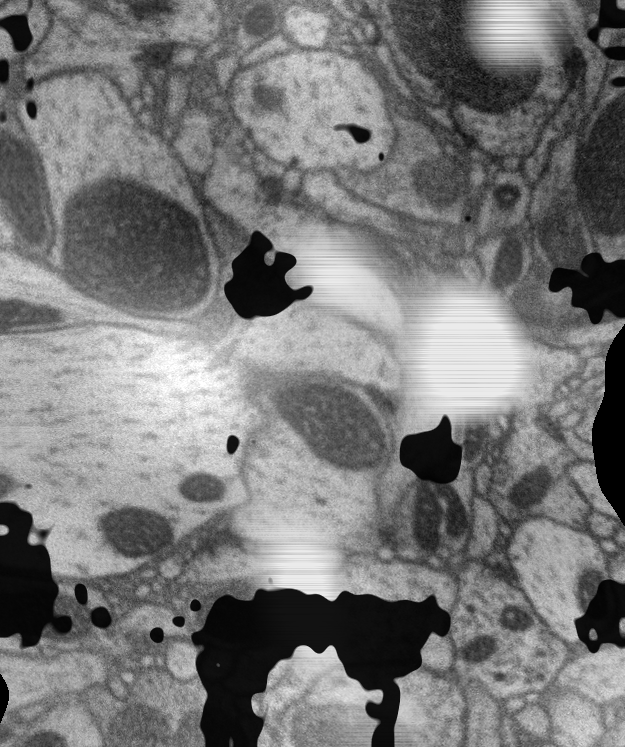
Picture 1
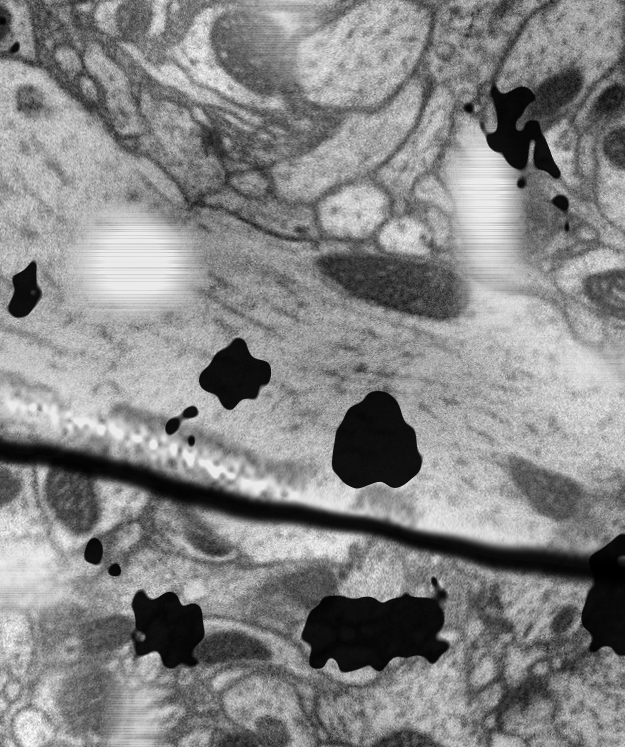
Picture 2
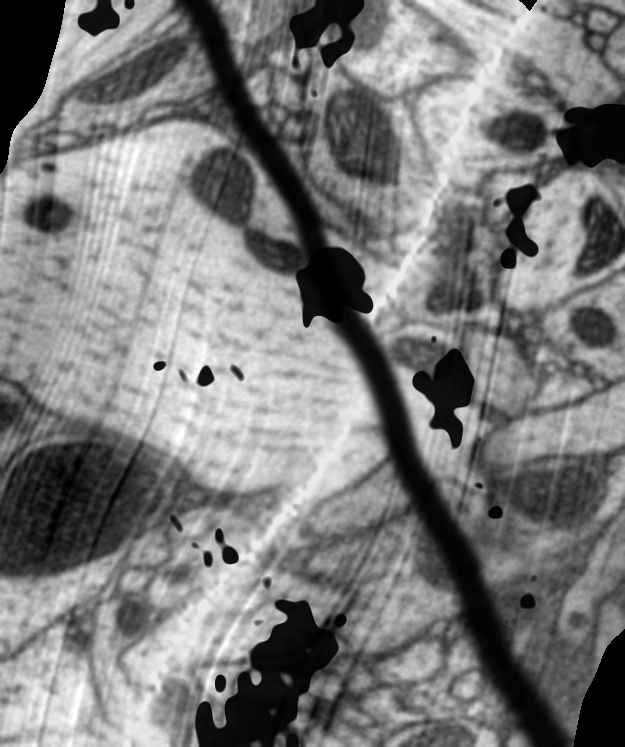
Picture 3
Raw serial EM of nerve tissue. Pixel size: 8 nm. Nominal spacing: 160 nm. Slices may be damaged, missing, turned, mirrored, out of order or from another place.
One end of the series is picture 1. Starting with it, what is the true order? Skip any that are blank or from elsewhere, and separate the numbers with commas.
1, 3, 2

